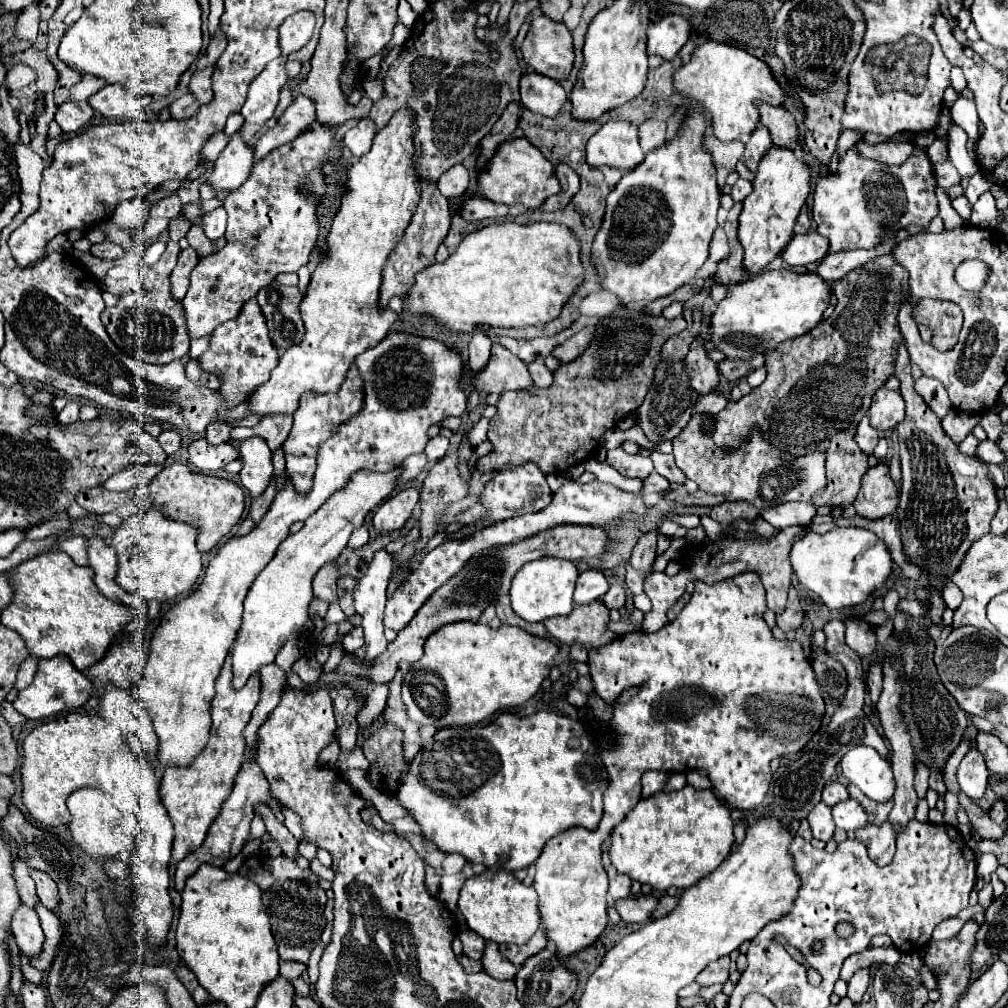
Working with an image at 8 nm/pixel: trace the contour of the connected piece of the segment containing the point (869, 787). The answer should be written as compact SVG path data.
M857 745L841 759L843 775L855 783L867 797L887 803L895 793L895 779L889 761L885 761L873 747Z

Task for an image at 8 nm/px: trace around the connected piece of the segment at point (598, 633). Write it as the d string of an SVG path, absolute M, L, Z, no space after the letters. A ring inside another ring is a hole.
M595 601L589 605L577 605L565 617L547 619L545 627L549 635L561 643L579 643L587 651L593 651L617 637L613 631L609 631L609 621L609 609L603 605L603 601Z

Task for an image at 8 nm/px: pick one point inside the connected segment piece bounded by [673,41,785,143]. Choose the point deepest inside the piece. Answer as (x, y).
(727, 80)

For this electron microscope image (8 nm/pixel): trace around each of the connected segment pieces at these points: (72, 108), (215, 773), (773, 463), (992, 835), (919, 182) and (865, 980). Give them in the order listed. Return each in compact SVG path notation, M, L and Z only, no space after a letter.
M65 101L55 111L55 121L65 133L77 133L85 123L89 123L91 117L93 117L93 107L87 101L81 103Z
M227 657L223 663L223 669L219 673L219 679L215 681L215 699L211 707L211 737L207 741L207 747L187 765L187 767L165 767L163 779L161 779L161 801L171 817L171 823L175 827L175 841L173 841L173 853L171 861L181 861L187 853L191 853L195 847L199 847L211 827L211 823L217 819L221 803L231 793L235 773L239 771L243 759L245 759L245 737L243 729L251 719L251 711L255 709L259 701L259 673L251 675L247 685L243 689L233 689L231 685L231 659Z
M699 413L693 415L691 421L687 423L685 431L673 439L675 465L687 475L687 479L695 481L701 491L707 491L707 493L713 493L713 495L725 495L725 501L751 503L757 509L757 513L761 515L763 509L773 507L773 505L781 505L781 503L789 503L789 501L811 501L813 493L827 485L825 483L827 477L825 477L825 469L823 469L823 459L825 459L823 453L809 453L809 455L803 455L803 457L793 457L789 453L781 453L779 449L771 447L761 437L759 427L755 427L751 431L751 441L741 443L741 447L735 449L735 451L725 451L725 449L715 447L711 435L703 433L701 423L703 423L703 415L699 415Z
M959 793L959 803L961 803L961 807L967 811L973 829L975 829L983 839L999 839L999 837L1003 835L1003 827L995 825L995 823L989 819L989 815L987 815L975 801L967 799L967 795Z
M853 147L839 159L835 173L817 177L813 183L813 221L817 223L817 231L829 239L831 253L845 249L873 249L881 245L885 237L907 229L909 225L929 227L931 219L937 215L939 207L935 197L935 175L929 157L921 149L915 149L905 163L889 167L885 163L861 157Z
M865 967L865 969L855 971L855 975L849 979L847 985L849 985L847 997L849 997L853 1003L861 1003L861 997L863 997L863 993L865 993L867 987L869 987L869 969Z

